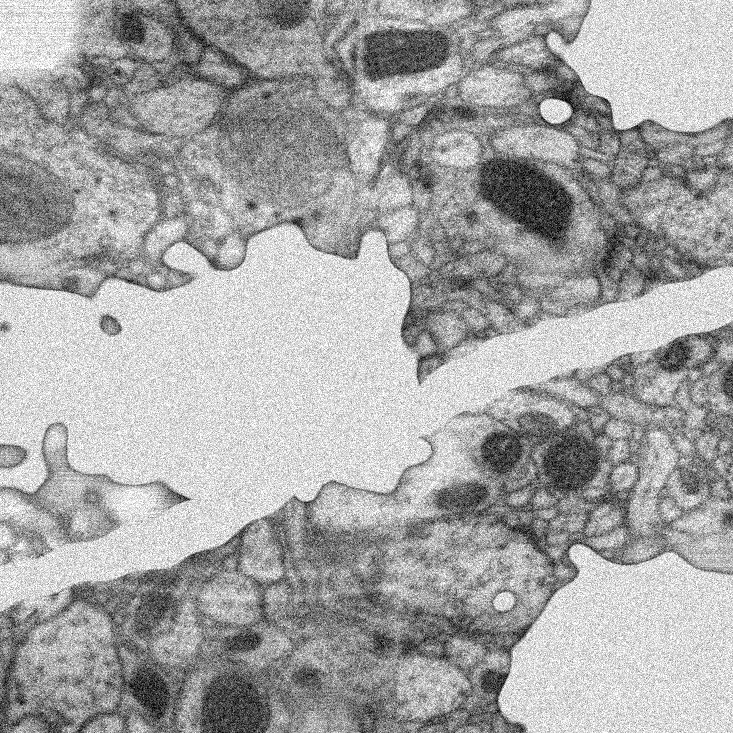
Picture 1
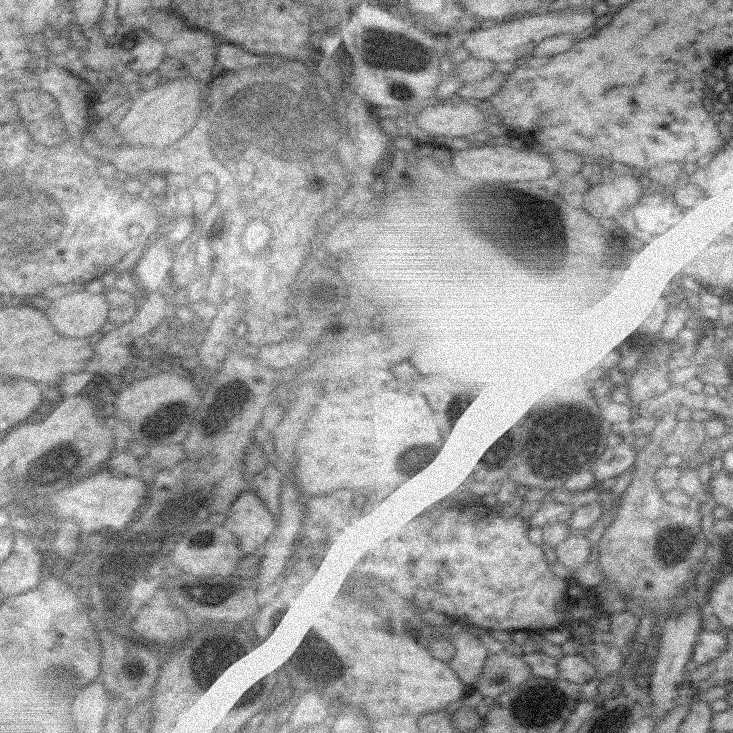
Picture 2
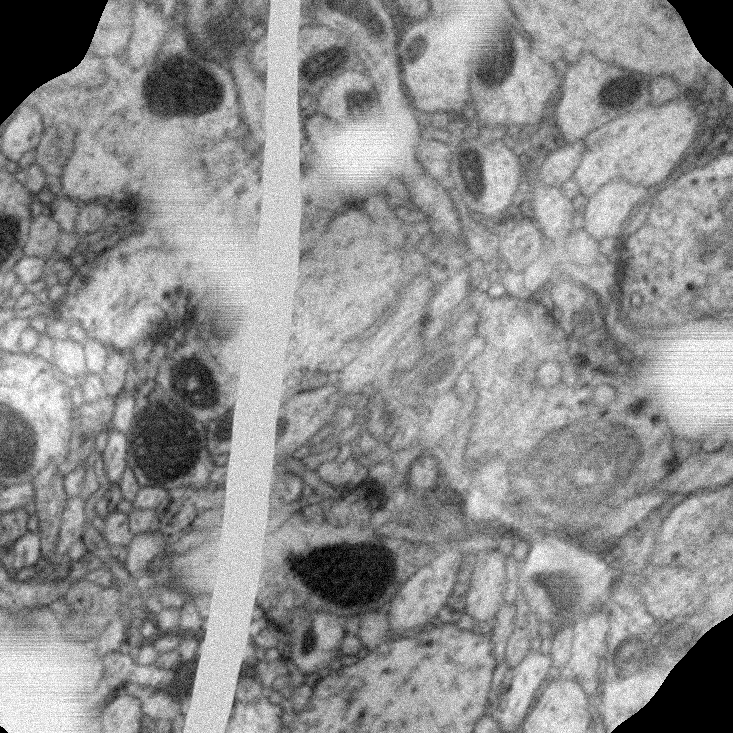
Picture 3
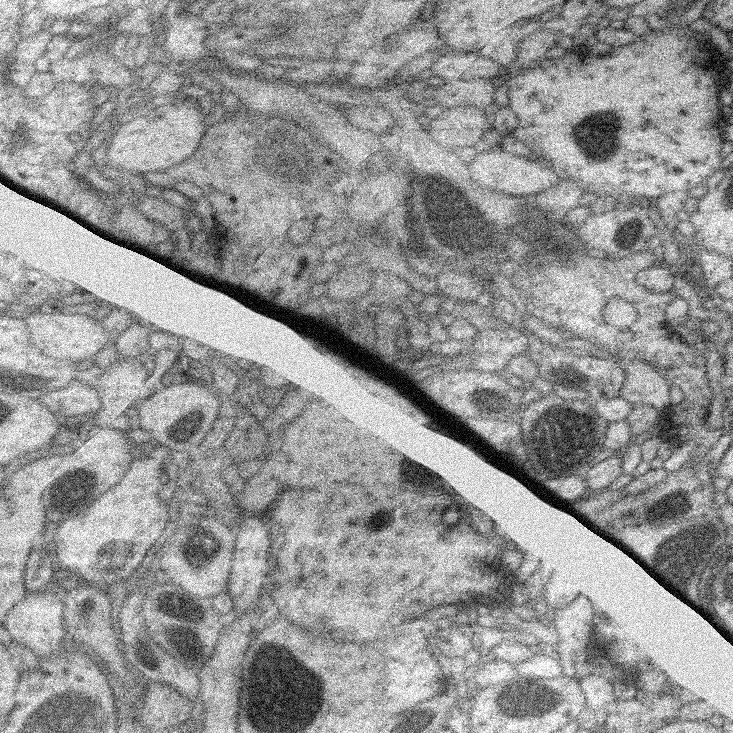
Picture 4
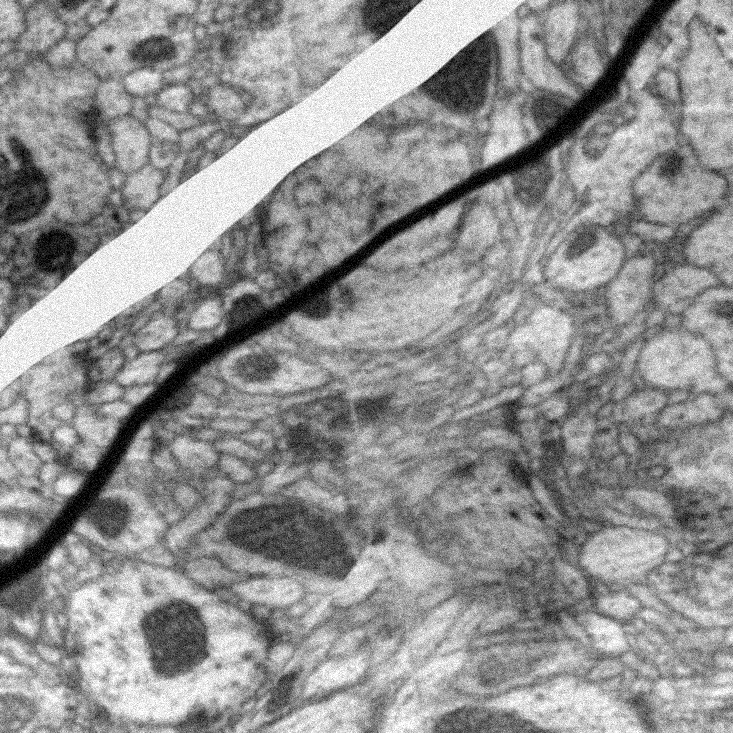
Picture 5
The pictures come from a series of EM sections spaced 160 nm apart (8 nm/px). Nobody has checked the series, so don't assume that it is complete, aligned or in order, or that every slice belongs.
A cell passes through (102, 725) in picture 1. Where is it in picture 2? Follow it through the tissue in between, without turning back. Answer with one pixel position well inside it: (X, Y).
(90, 706)

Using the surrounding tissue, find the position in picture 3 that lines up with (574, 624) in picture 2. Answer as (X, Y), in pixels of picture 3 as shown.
(27, 320)

